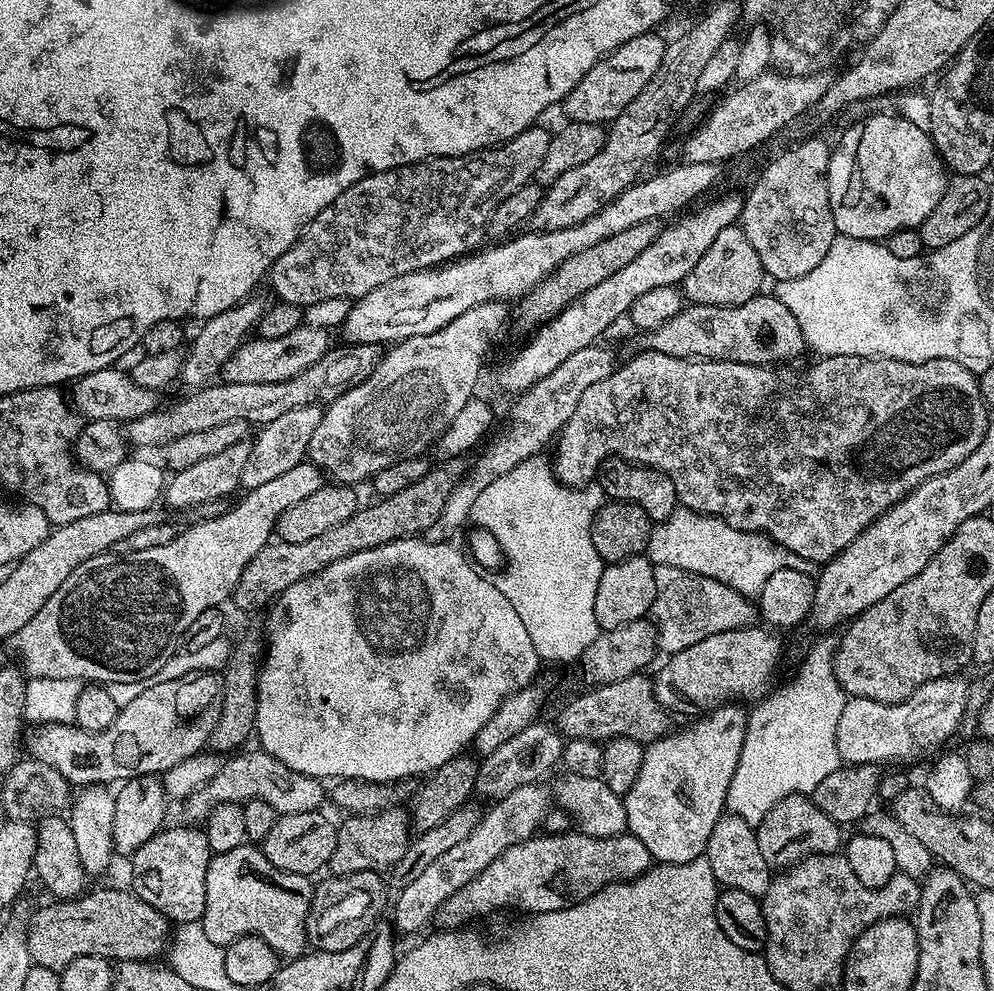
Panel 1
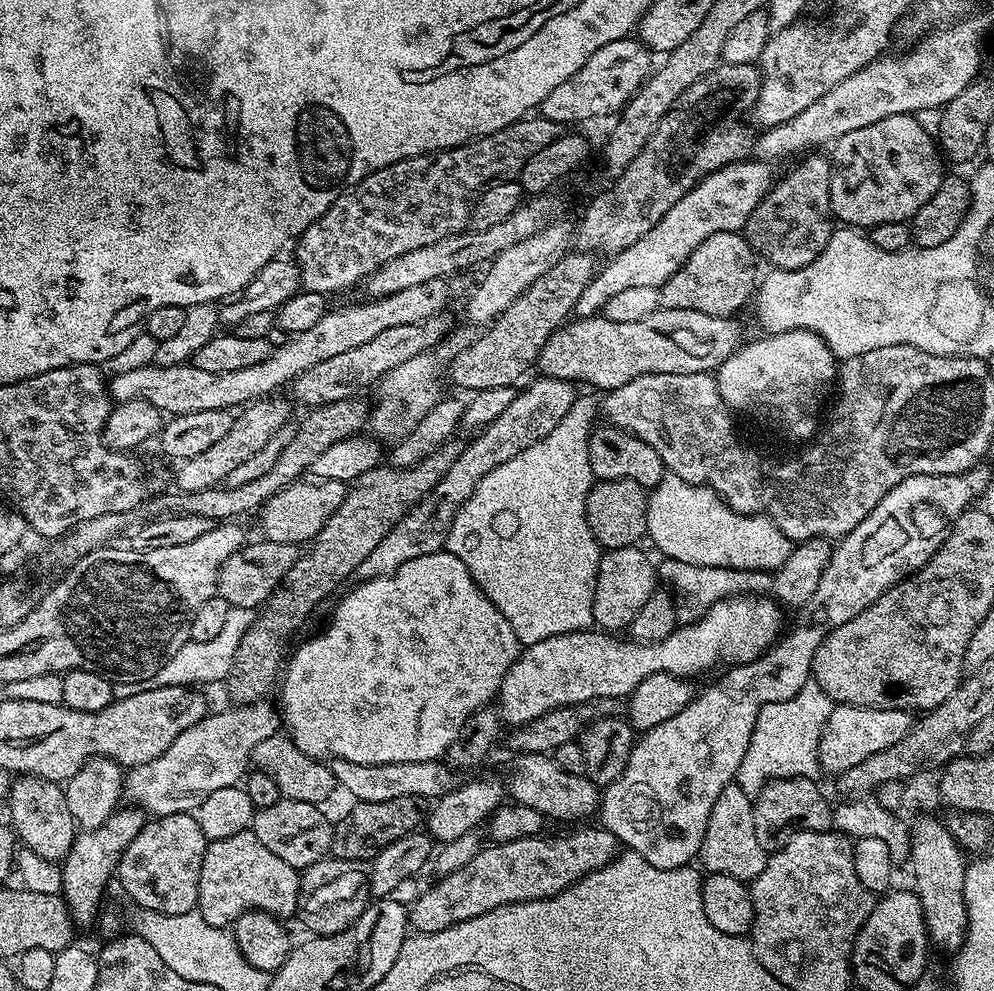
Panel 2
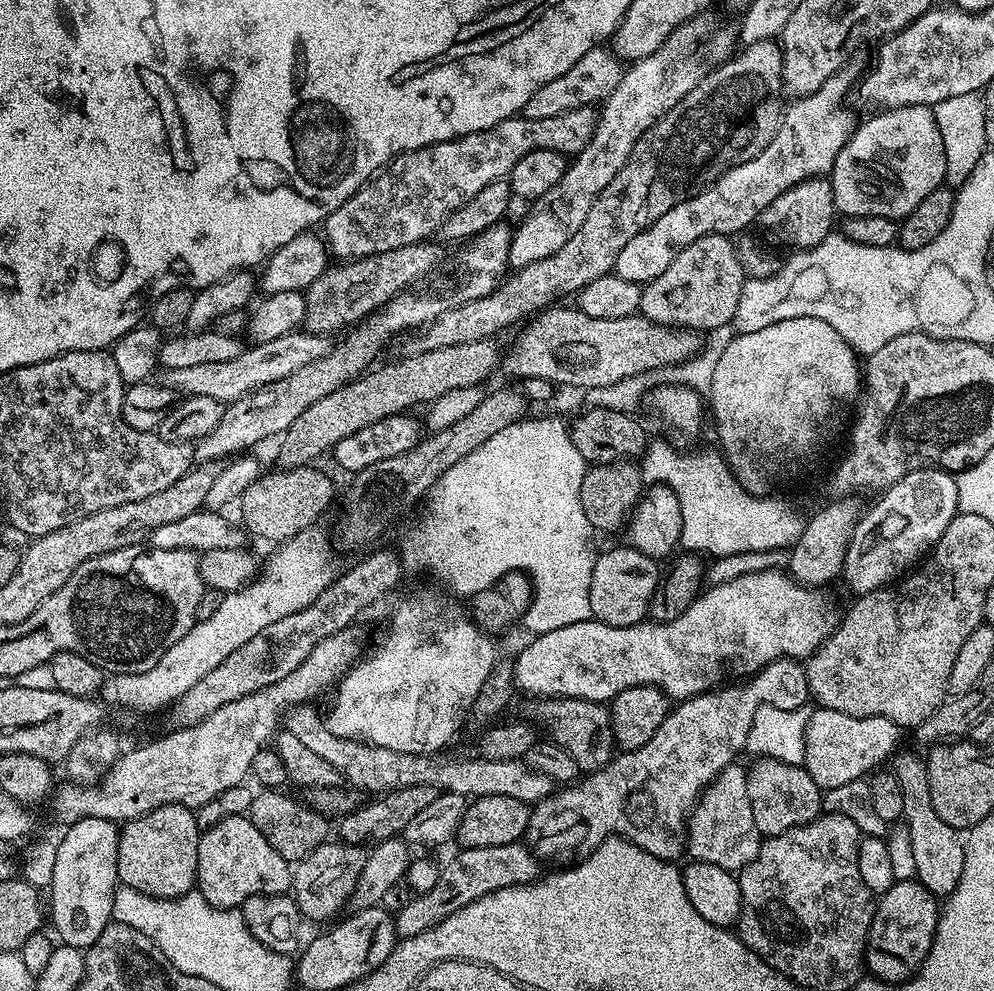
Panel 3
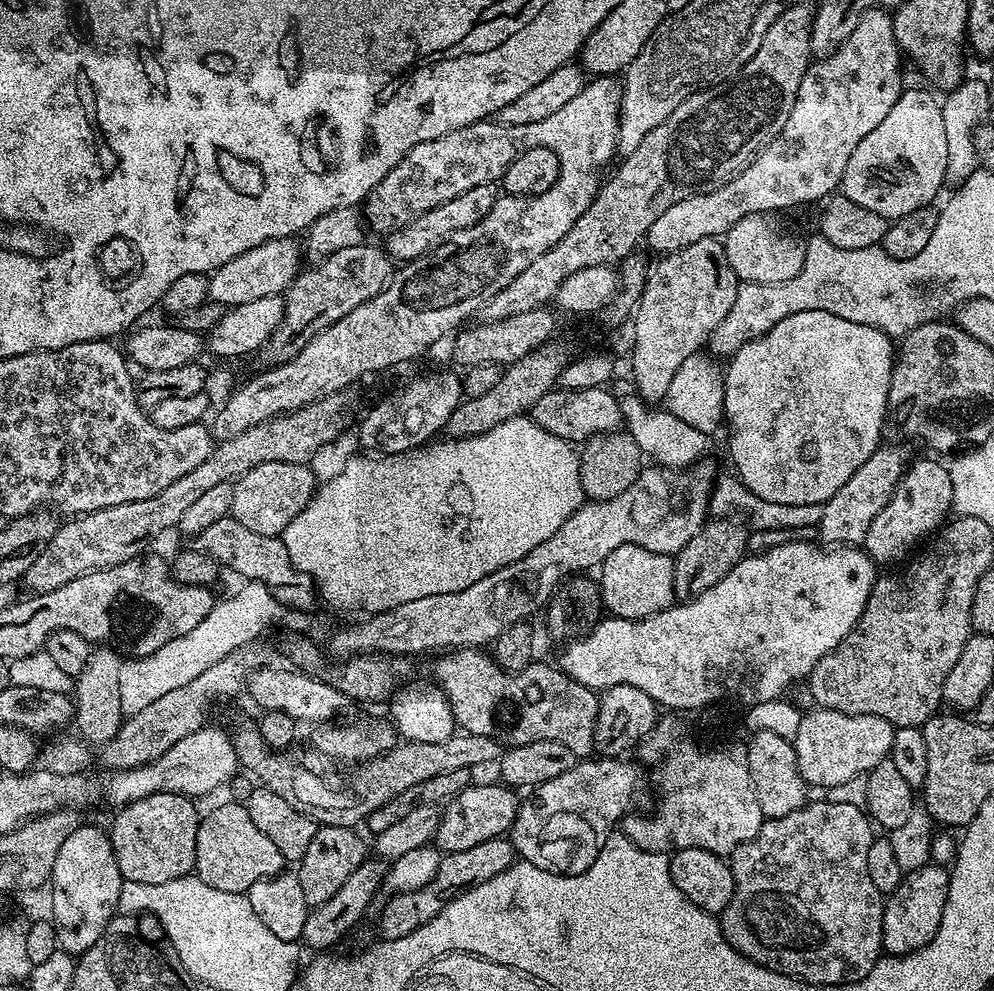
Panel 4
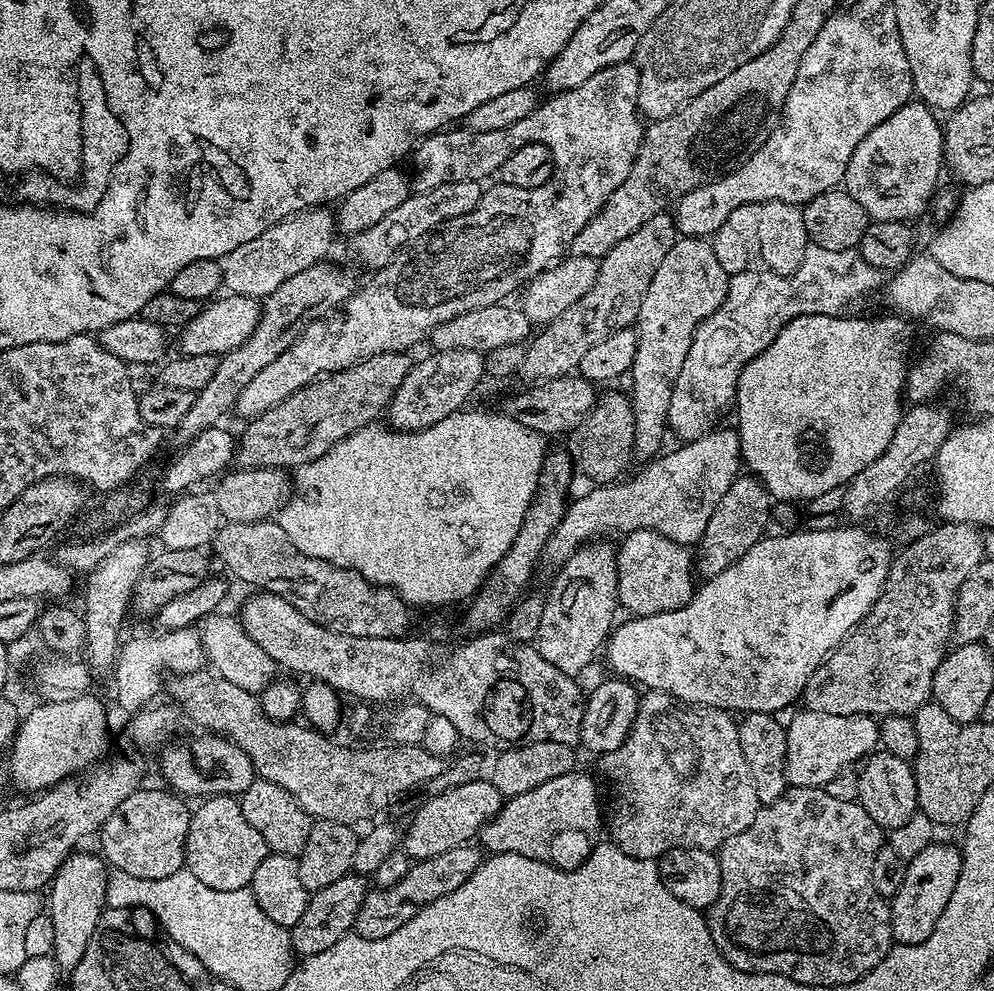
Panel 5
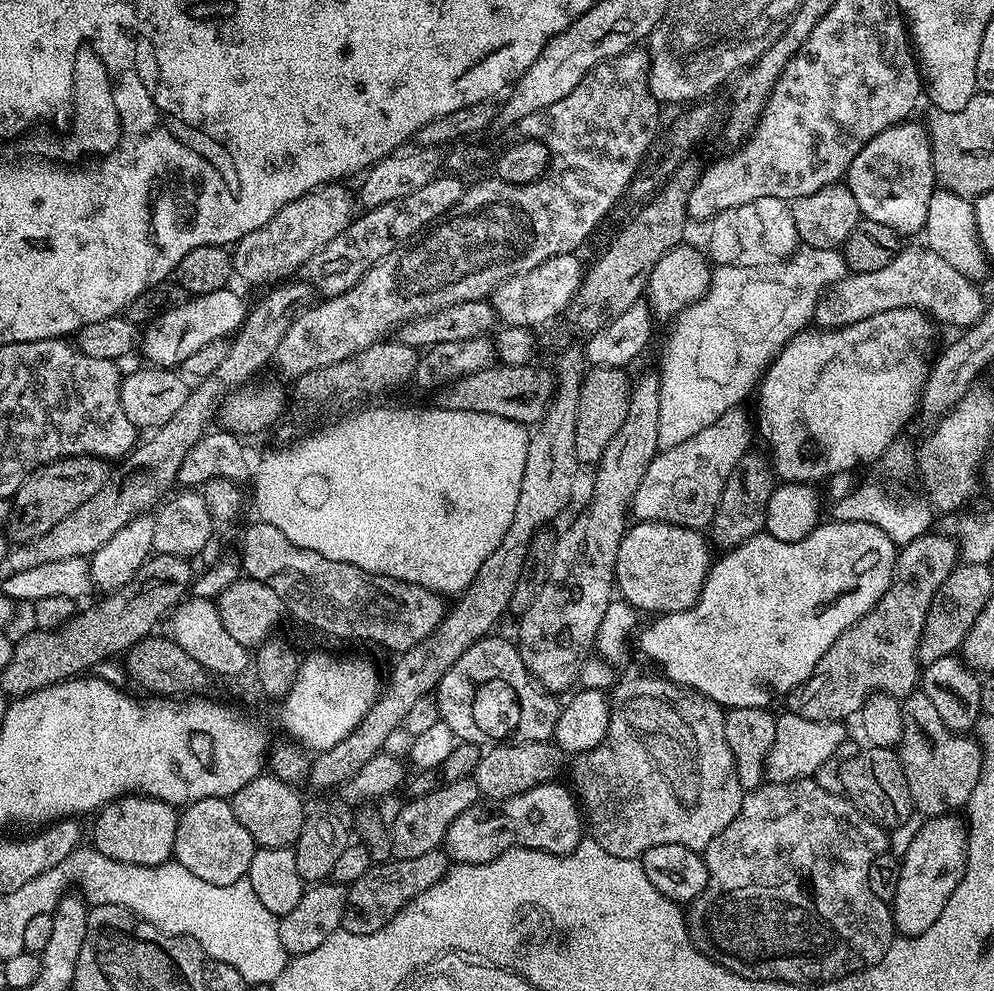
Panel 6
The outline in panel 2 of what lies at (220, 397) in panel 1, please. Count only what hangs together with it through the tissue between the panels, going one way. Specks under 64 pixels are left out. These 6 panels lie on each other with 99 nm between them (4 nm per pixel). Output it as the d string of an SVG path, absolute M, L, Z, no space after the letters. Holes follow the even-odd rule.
M448 314L432 316L410 326L390 326L390 330L382 330L370 342L362 346L354 346L354 350L346 350L334 358L326 358L326 362L318 362L318 366L310 366L302 375L296 377L290 385L291 399L305 404L305 409L311 410L338 402L340 399L359 393L359 388L371 389L394 366L402 366L402 362L410 362L423 352L433 351L445 339L444 336L452 328L452 320ZM444 336L444 337L443 337Z

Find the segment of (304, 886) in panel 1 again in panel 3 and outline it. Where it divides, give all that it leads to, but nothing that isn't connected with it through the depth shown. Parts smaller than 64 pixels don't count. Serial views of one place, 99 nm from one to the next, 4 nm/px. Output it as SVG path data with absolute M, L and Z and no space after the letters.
M247 815L222 818L214 826L203 829L198 842L198 866L196 867L195 891L210 906L239 909L251 896L283 896L291 889L293 865L266 838L262 838L262 830L254 826L254 822Z

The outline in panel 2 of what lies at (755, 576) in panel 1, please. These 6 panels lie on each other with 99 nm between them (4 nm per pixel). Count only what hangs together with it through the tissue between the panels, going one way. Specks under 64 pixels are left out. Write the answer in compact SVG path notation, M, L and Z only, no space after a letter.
M669 472L649 493L646 534L665 558L732 569L778 570L794 547L770 516L737 512L708 485L690 484Z

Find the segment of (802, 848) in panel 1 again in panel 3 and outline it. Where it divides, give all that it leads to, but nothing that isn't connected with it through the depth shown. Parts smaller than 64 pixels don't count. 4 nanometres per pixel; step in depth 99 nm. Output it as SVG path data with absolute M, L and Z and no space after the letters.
M765 756L751 763L752 768L747 769L750 810L754 810L754 826L758 826L761 837L777 836L794 826L809 824L821 815L822 789L803 766Z

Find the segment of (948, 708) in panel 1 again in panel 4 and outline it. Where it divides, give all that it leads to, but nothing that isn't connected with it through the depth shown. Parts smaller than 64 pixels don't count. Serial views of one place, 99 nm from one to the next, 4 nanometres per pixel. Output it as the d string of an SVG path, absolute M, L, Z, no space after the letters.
M816 708L808 710L800 717L800 725L795 736L792 737L792 749L796 755L796 766L805 785L813 789L827 790L838 786L842 782L850 782L850 778L863 776L878 766L892 751L893 726L886 722L886 718L877 716L851 716L834 710Z

